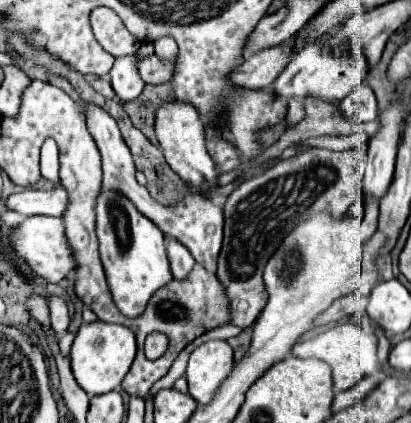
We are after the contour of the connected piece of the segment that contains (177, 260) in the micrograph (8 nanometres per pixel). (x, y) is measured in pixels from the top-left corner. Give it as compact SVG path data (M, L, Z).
M164 235L164 241L166 241L166 253L168 253L168 261L170 261L170 269L172 269L172 275L176 279L182 279L190 273L190 269L194 267L194 257L188 253L188 249L176 241L174 237L170 235Z

